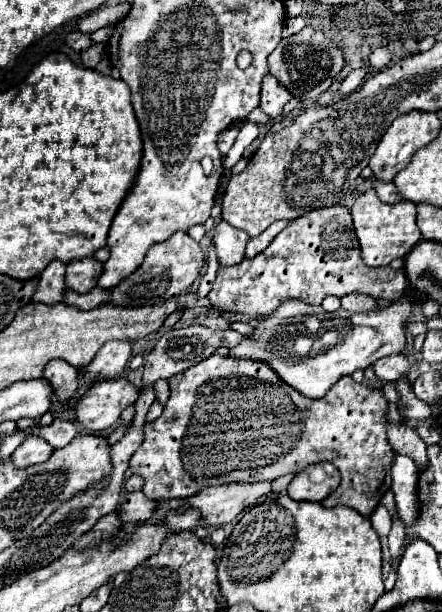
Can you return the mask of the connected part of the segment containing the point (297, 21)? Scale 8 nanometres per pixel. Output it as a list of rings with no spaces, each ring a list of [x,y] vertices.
[[[303,16],[287,18],[287,20],[285,20],[285,26],[283,26],[283,36],[287,38],[287,36],[291,36],[291,34],[303,30],[303,28],[305,28],[305,18],[303,18]]]

